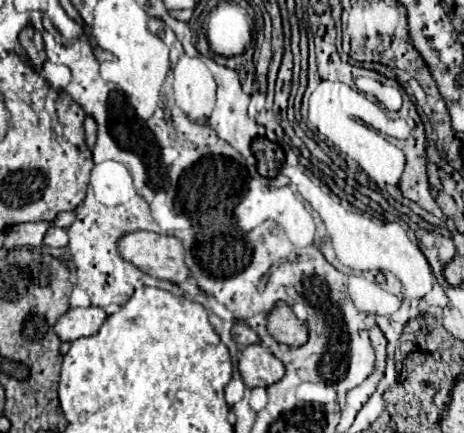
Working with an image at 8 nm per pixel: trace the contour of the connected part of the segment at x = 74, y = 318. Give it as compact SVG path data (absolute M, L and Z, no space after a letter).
M100 307L68 309L54 325L54 331L60 337L60 341L74 341L78 337L90 337L98 333L106 317L108 315Z

